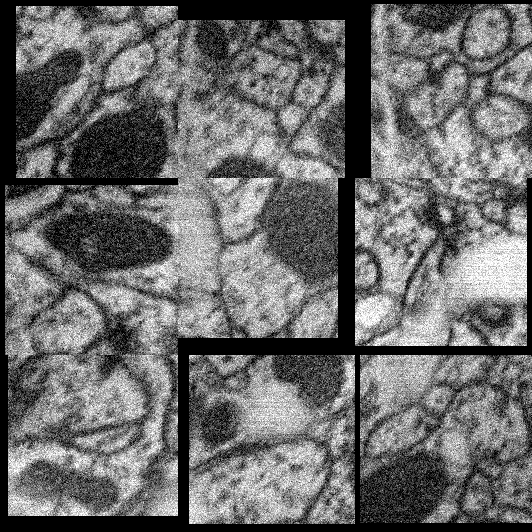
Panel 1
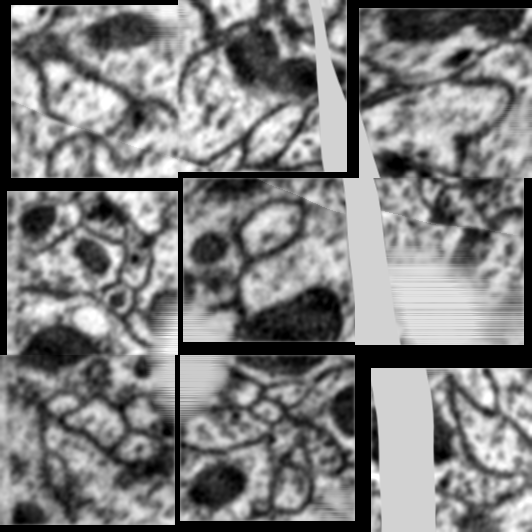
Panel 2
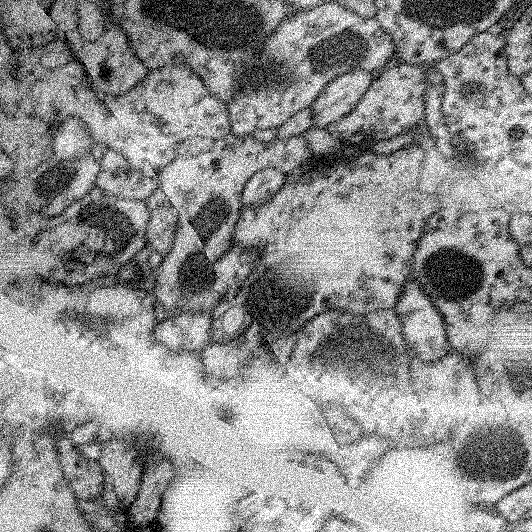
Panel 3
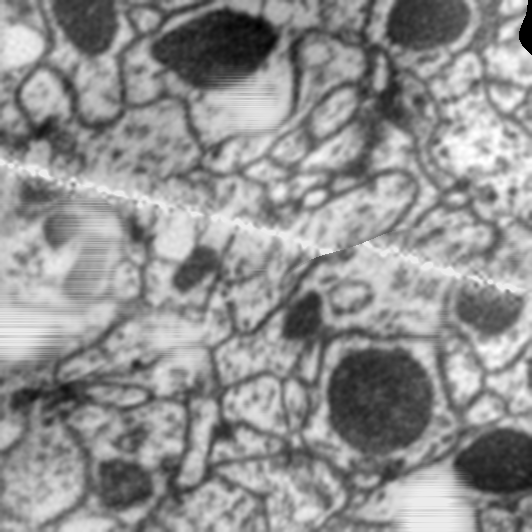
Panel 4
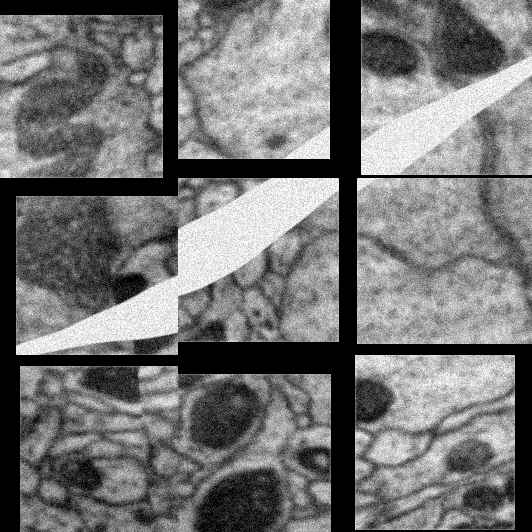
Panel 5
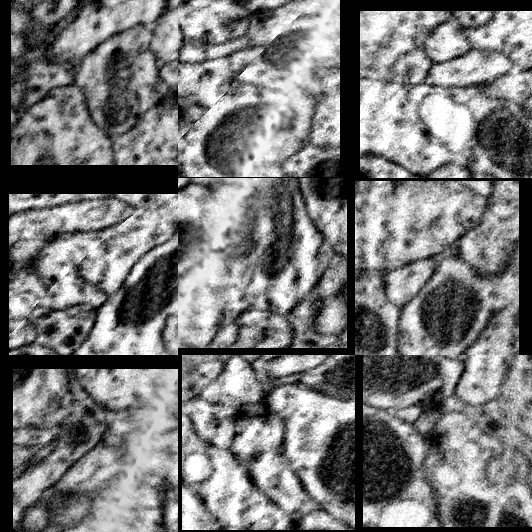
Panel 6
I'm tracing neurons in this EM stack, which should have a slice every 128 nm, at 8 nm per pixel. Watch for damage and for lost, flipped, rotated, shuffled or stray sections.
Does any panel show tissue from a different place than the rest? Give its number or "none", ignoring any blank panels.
5

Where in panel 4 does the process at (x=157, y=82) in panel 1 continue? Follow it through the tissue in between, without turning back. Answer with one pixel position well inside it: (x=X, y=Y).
(x=349, y=289)

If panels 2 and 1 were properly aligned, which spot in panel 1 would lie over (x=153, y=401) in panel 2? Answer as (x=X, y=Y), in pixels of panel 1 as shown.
(x=530, y=60)

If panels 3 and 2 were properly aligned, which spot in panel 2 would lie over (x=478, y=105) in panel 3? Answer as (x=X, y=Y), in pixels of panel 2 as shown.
(x=493, y=126)

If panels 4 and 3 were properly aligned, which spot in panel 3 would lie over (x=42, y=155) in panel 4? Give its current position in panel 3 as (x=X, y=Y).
(x=78, y=134)

